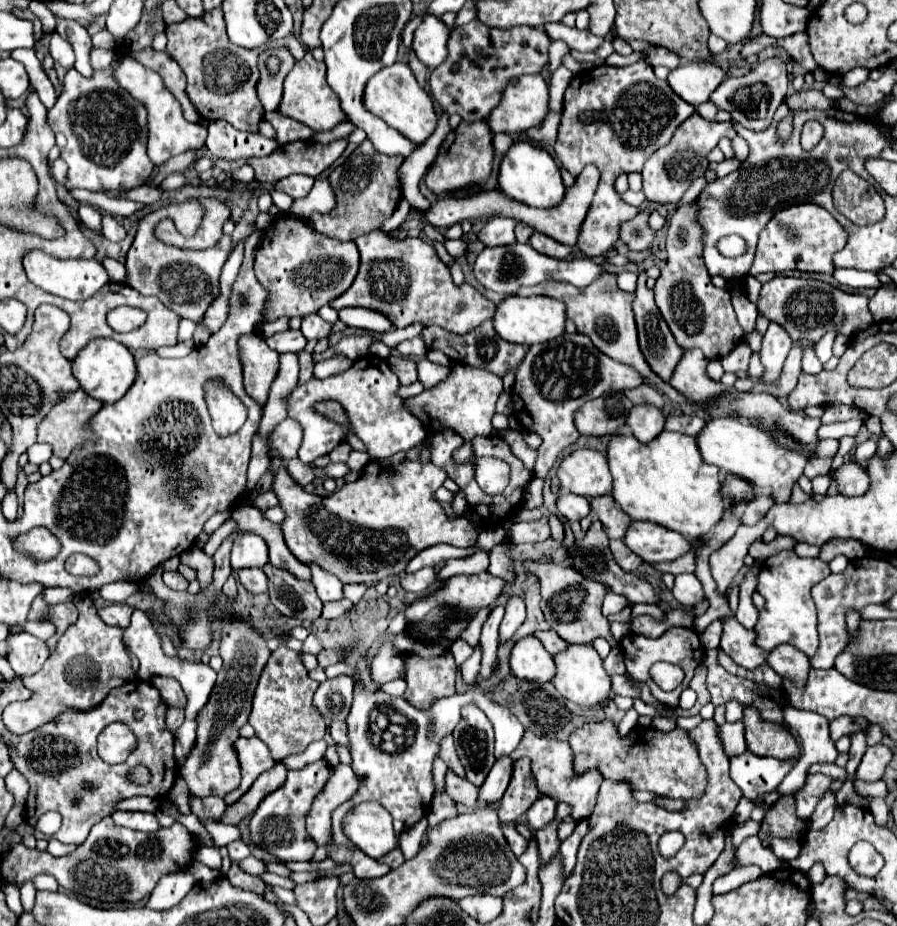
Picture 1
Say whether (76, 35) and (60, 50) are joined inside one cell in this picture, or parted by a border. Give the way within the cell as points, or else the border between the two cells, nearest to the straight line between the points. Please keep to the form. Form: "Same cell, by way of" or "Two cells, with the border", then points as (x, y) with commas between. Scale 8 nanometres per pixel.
Two cells, with the border (55, 32), (57, 32), (64, 40), (67, 40), (71, 44), (71, 47), (73, 48), (73, 51), (76, 55), (74, 68)

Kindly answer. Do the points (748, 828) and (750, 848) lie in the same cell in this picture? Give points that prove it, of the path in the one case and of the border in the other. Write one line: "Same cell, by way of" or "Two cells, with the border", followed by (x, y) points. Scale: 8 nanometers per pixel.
Two cells, with the border (736, 848), (739, 848), (739, 845), (741, 845), (741, 843), (745, 839), (748, 839), (752, 836), (758, 836)

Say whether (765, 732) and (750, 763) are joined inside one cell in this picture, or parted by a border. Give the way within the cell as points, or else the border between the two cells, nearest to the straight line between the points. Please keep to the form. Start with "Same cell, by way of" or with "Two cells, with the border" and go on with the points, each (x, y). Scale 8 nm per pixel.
Two cells, with the border (748, 750), (751, 751), (751, 753), (755, 753), (755, 755), (759, 755), (759, 757), (772, 757), (775, 759), (796, 760)

